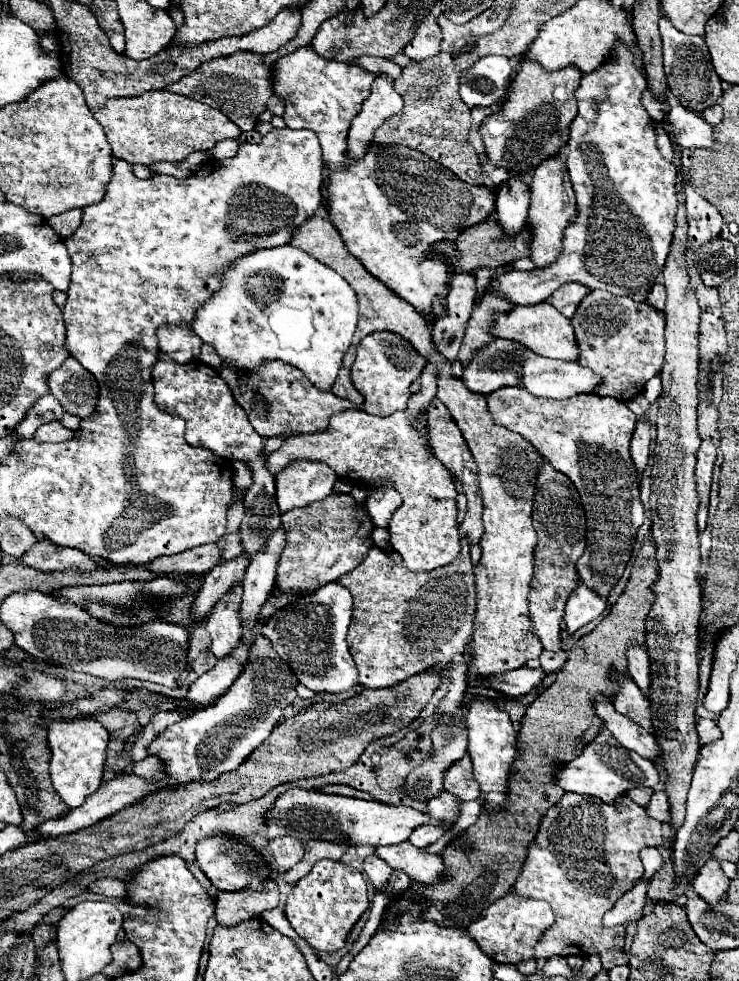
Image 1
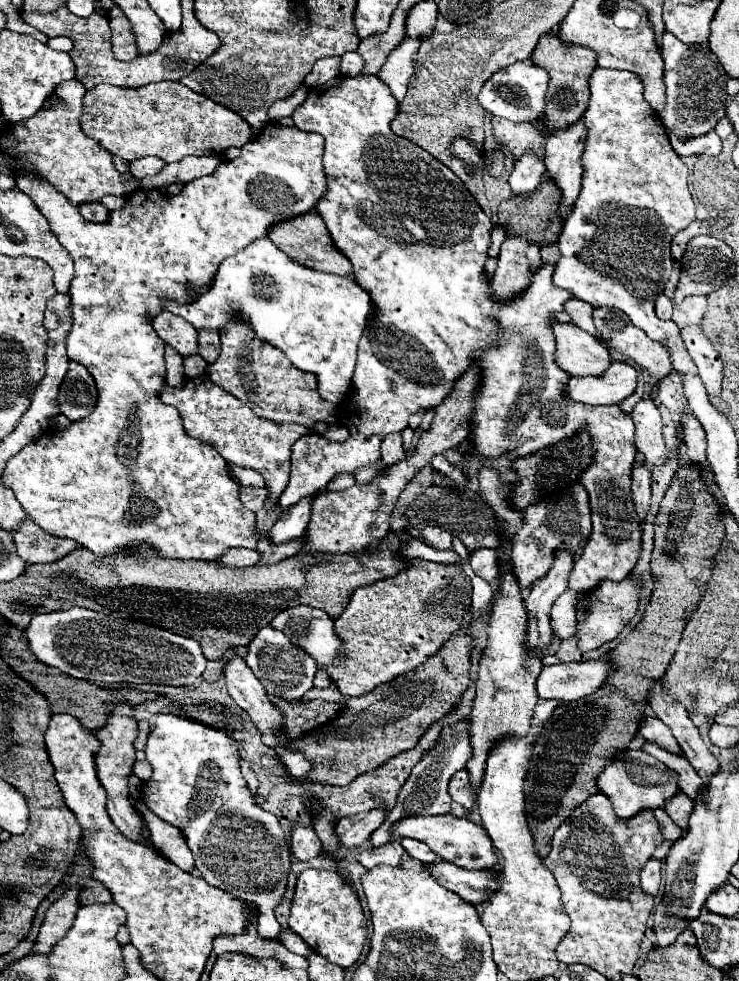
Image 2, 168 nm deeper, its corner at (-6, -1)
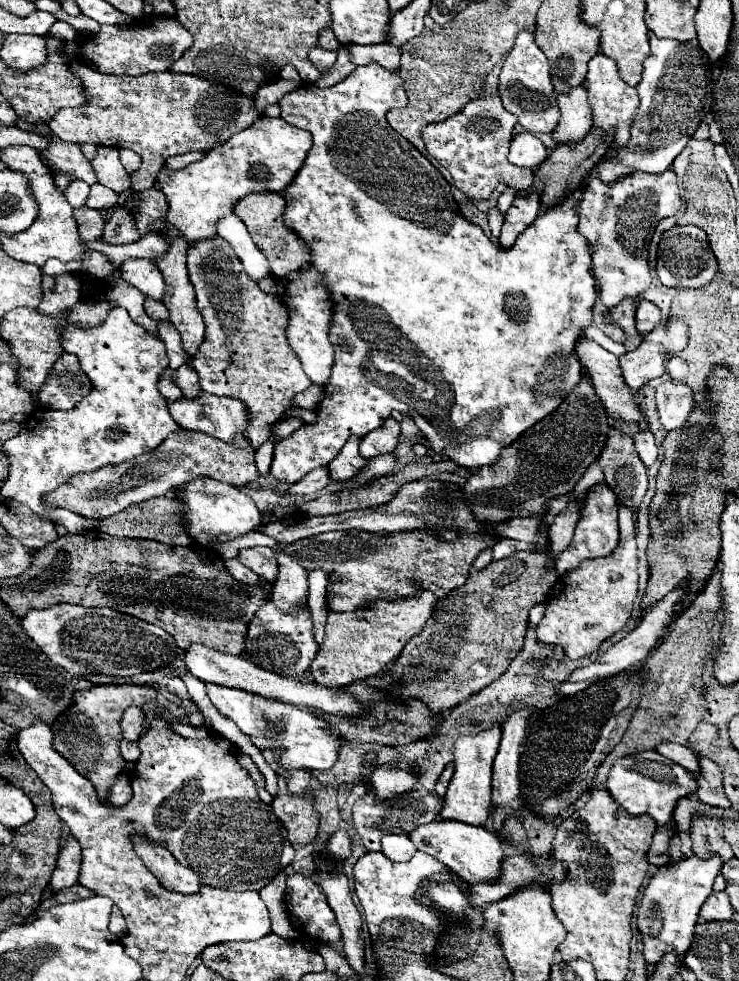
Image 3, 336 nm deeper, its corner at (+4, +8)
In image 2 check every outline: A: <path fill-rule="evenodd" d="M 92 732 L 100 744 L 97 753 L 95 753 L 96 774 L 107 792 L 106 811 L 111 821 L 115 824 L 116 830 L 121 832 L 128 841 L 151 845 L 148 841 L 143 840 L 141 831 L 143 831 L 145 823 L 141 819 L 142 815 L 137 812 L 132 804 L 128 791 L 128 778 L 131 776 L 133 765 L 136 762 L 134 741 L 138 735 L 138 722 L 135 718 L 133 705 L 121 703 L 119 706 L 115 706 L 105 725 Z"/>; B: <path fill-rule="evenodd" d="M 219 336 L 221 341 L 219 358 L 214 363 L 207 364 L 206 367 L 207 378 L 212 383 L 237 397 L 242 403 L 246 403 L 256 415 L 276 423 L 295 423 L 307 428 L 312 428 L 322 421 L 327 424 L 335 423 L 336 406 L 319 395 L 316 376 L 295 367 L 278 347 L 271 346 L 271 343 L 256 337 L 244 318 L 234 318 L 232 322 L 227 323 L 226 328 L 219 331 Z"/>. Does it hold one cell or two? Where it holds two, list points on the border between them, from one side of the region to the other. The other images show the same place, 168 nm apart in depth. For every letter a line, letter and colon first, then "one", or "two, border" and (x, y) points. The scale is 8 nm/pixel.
A: one
B: one

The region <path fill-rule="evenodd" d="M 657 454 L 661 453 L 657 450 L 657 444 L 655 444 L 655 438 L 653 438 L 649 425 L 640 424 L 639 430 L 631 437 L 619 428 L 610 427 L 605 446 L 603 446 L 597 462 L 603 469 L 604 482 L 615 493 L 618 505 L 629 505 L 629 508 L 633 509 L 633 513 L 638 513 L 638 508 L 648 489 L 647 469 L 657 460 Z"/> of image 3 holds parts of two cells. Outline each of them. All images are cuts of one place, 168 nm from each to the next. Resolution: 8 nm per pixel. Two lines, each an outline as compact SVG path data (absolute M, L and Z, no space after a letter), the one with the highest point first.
M640 424L639 430L631 436L631 439L643 465L647 469L650 468L655 460L657 460L657 454L661 453L657 450L657 444L655 444L655 438L653 438L653 432L649 425Z
M610 427L605 446L603 446L597 462L603 469L604 482L615 493L618 505L629 505L629 508L633 509L633 513L637 514L648 489L648 477L647 467L643 465L641 458L639 458L631 437L619 428Z

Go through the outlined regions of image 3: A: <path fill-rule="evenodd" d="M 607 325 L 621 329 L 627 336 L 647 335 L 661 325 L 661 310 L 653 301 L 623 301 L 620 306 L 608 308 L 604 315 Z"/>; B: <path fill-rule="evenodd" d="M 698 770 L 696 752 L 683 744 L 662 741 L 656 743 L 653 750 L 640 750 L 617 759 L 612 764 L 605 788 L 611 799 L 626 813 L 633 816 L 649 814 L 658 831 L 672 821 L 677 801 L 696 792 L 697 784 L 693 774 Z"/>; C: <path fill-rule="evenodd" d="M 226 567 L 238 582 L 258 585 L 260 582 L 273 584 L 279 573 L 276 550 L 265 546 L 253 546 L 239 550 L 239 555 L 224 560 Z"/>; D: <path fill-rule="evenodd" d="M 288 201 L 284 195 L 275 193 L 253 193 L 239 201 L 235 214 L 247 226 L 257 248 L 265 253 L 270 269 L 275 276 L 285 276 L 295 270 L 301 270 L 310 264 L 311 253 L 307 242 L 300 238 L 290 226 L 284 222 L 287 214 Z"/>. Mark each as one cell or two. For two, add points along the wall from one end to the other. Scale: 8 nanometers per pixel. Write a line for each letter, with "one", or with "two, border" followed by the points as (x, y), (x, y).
A: two, border (639, 301), (634, 315), (636, 330), (639, 333)
B: two, border (653, 749), (682, 765), (692, 774)
C: two, border (237, 557), (250, 569), (261, 581)
D: one

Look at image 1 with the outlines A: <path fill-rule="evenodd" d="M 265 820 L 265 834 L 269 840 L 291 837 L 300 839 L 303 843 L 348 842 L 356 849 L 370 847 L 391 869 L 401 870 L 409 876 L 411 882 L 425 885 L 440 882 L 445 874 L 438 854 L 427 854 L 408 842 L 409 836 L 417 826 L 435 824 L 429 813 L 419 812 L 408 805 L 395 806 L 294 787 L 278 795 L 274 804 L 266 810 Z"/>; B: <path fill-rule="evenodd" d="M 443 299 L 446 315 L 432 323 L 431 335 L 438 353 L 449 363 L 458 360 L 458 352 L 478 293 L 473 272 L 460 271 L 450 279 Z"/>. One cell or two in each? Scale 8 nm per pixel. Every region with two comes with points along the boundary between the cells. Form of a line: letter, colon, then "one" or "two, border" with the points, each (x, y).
A: two, border (407, 841), (378, 845), (373, 848)
B: one

